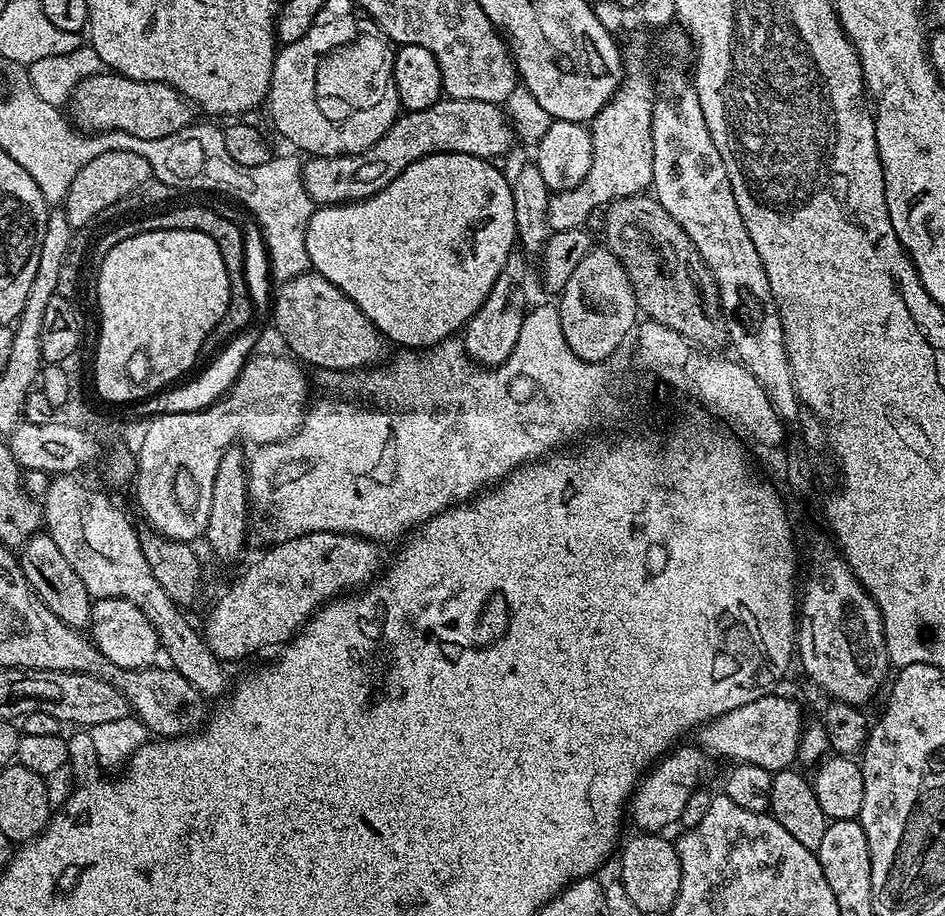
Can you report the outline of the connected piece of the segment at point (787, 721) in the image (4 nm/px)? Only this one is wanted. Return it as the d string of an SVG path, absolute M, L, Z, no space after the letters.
M769 694L738 710L730 710L699 729L699 747L711 757L725 756L728 762L762 766L762 770L783 772L796 764L796 751L800 735L804 733L806 717L788 696Z

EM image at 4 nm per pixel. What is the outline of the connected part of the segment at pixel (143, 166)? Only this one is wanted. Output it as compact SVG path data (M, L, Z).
M120 150L100 154L74 176L62 205L64 217L73 230L80 230L80 228L86 227L95 216L103 217L105 210L151 183L152 179L152 167L139 154Z

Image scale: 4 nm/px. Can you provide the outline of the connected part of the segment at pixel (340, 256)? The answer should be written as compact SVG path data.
M435 152L433 156L422 158L418 162L414 162L410 166L406 166L406 170L402 170L402 174L398 178L394 178L394 182L390 182L390 186L386 186L386 190L382 190L378 194L374 194L365 200L358 200L355 204L330 204L320 206L313 211L312 217L308 219L308 229L306 230L306 254L311 271L316 272L322 278L326 278L326 282L334 282L334 286L338 286L338 290L342 290L342 294L346 294L346 298L350 298L360 307L362 314L366 314L366 318L370 318L373 326L380 331L380 335L385 341L392 340L404 350L427 350L433 348L436 344L441 344L443 340L455 337L457 333L467 324L468 319L482 306L482 302L486 302L486 296L490 294L490 288L494 286L494 280L498 278L498 274L502 274L502 266L506 266L506 258L514 251L518 244L516 235L516 219L514 218L514 198L512 197L512 186L509 177L504 177L498 169L495 168L495 163L483 160L477 156L470 154L458 154L457 152Z

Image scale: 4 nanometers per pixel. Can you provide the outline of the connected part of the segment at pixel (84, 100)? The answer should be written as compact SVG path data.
M108 70L78 82L70 97L71 106L71 123L88 134L125 132L137 138L164 138L191 125L194 120L194 105L169 84L153 80L131 80Z

